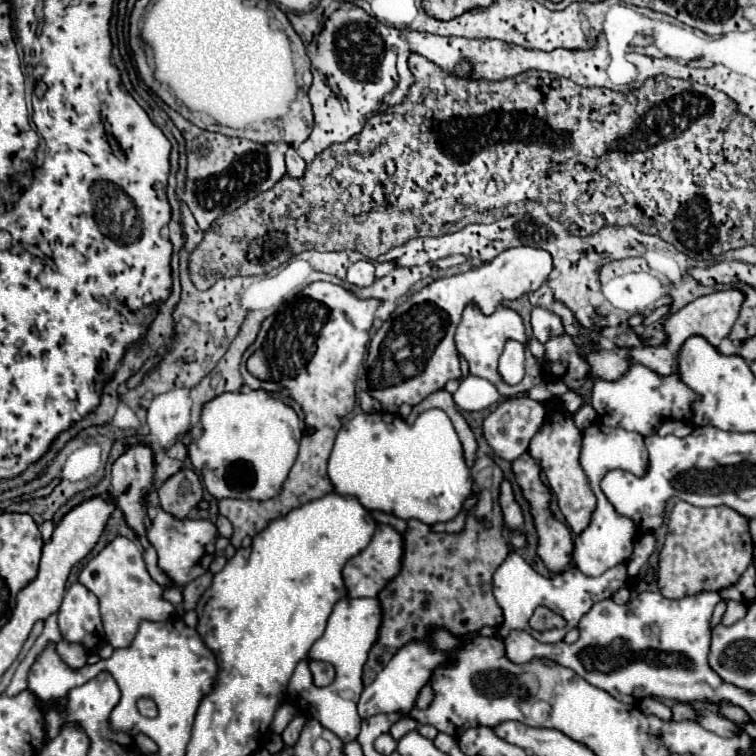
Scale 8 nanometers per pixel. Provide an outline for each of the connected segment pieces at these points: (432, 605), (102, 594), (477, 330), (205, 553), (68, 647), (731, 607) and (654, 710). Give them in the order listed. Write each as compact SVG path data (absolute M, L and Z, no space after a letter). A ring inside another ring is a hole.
M479 456L475 460L475 466L471 468L473 476L473 492L479 496L477 504L469 510L467 516L467 526L459 534L439 534L433 532L427 524L419 520L409 520L407 530L403 534L405 538L405 554L403 554L403 566L401 572L385 586L385 590L379 592L379 602L383 608L383 622L379 628L379 640L369 652L369 660L365 664L365 684L371 684L375 680L375 674L393 658L393 654L405 646L409 640L419 640L425 638L427 632L435 626L447 628L455 636L465 636L465 634L477 634L483 626L501 626L503 622L503 610L497 608L495 596L493 596L493 586L491 578L495 570L503 564L503 560L509 554L507 546L507 536L505 526L503 526L503 516L499 508L499 484L503 480L501 468L489 458L489 456Z
M117 536L97 556L93 556L81 570L79 582L99 598L105 636L113 648L127 648L133 642L141 620L157 622L175 614L175 606L161 598L163 588L149 576L141 546L129 538Z
M467 304L467 308L463 310L463 318L457 326L457 334L455 334L455 344L457 344L457 352L465 356L465 360L469 362L469 368L471 368L471 374L473 376L479 376L479 378L485 378L489 380L503 398L513 398L513 396L519 396L523 394L525 390L529 390L531 386L539 384L541 382L541 370L537 368L537 362L531 358L531 354L527 352L527 364L525 364L525 376L519 384L515 386L509 386L505 384L505 380L501 378L499 370L497 370L497 360L503 352L503 346L507 340L519 340L523 344L527 344L527 336L525 336L525 328L523 328L523 320L521 316L513 310L513 308L507 308L507 306L499 306L491 316L485 316L475 304Z
M157 508L157 516L151 528L147 530L147 538L157 550L157 564L175 586L185 586L209 570L209 564L215 556L217 536L219 536L217 526L211 520L203 520L203 518L179 520L167 514L163 508Z
M59 640L57 642L57 652L61 654L61 658L71 666L71 668L81 668L87 662L87 654L83 650L83 646L79 644L69 644Z
M729 602L729 604L727 604L727 612L725 612L721 624L731 626L731 624L735 624L737 620L741 620L745 614L747 614L747 604L745 604L745 602Z
M643 698L639 702L639 710L643 710L643 714L651 714L651 716L657 716L661 720L671 720L671 710L669 706L665 706L663 702L659 702L657 698Z

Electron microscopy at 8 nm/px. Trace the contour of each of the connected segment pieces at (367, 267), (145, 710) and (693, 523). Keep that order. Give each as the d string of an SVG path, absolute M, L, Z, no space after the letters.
M357 260L349 266L347 280L355 286L369 286L375 280L375 262L373 260Z
M141 698L141 700L137 702L137 708L139 708L139 712L141 712L143 716L147 716L147 718L155 718L155 716L157 716L157 706L155 706L155 702L153 702L151 698Z
M677 502L673 512L668 516L667 528L669 532L659 552L659 568L657 568L657 586L665 598L685 598L699 594L703 590L719 592L727 586L733 586L753 560L753 542L749 536L747 518L727 506L697 508L687 502Z

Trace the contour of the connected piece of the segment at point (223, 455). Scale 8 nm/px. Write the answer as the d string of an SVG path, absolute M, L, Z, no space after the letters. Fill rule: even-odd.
M249 390L249 392L223 392L215 396L211 402L205 402L201 412L203 432L187 446L187 454L191 464L201 472L205 490L221 500L221 498L239 498L239 500L269 500L279 494L287 474L295 462L299 440L303 436L303 422L297 412L275 398L267 390Z

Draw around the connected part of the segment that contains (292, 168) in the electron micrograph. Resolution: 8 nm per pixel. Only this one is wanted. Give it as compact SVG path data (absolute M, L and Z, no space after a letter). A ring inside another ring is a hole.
M289 146L289 150L285 152L285 164L287 164L287 174L293 178L301 178L305 172L305 166L307 166L303 162L303 158L299 158L295 146Z

